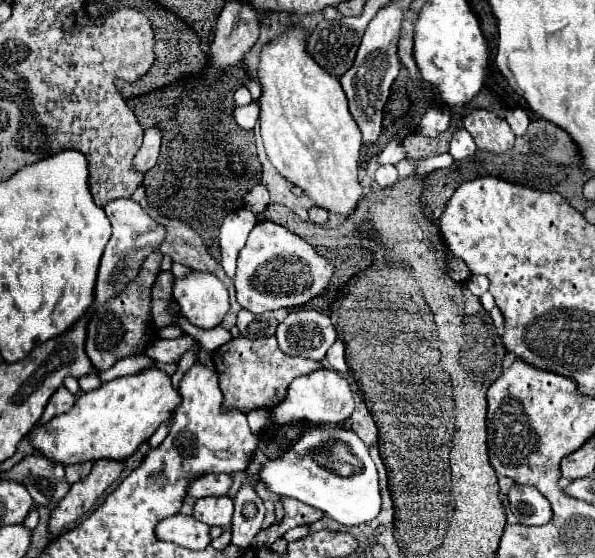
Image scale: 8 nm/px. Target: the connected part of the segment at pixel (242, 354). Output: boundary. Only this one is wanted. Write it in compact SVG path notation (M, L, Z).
M235 337L229 343L221 345L211 353L215 369L219 373L219 387L225 397L225 411L227 409L241 409L241 413L249 413L255 409L275 409L287 395L287 389L295 377L307 375L311 371L321 369L323 365L319 361L303 359L303 357L291 357L285 355L275 337L263 337L263 339L245 339Z

